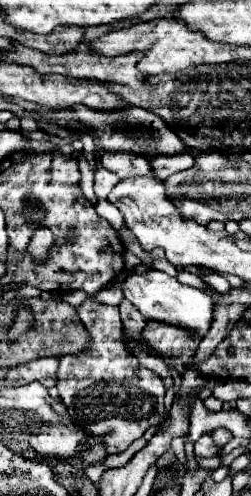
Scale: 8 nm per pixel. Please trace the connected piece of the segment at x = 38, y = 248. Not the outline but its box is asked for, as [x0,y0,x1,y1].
[28,227,54,263]

